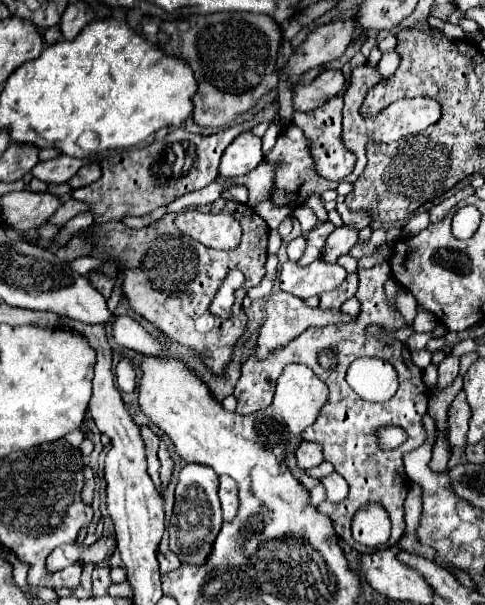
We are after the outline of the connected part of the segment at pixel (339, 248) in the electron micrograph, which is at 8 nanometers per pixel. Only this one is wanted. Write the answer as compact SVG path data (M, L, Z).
M340 227L334 229L334 233L328 237L328 243L324 245L322 257L320 261L328 261L328 263L336 263L340 255L346 255L358 241L358 231L350 229L350 227Z

